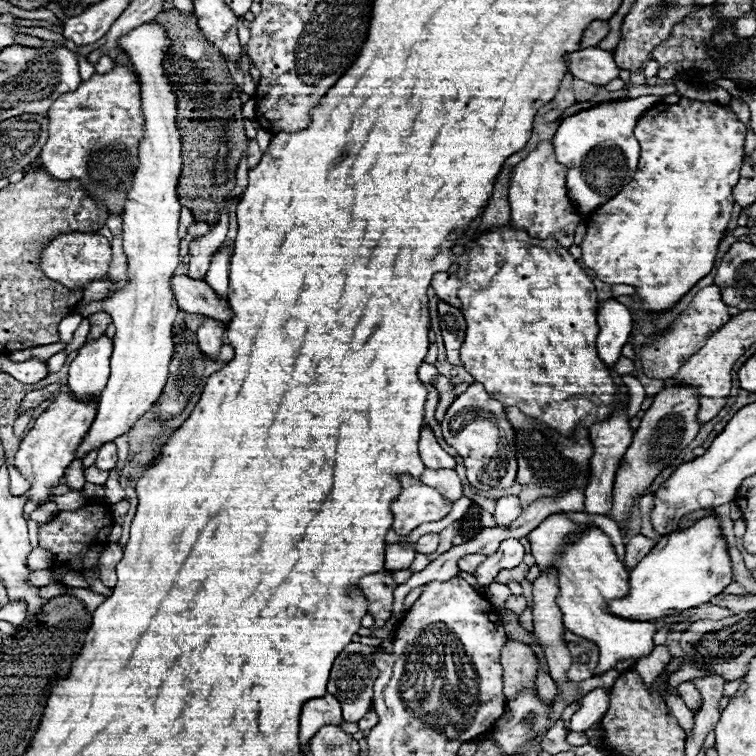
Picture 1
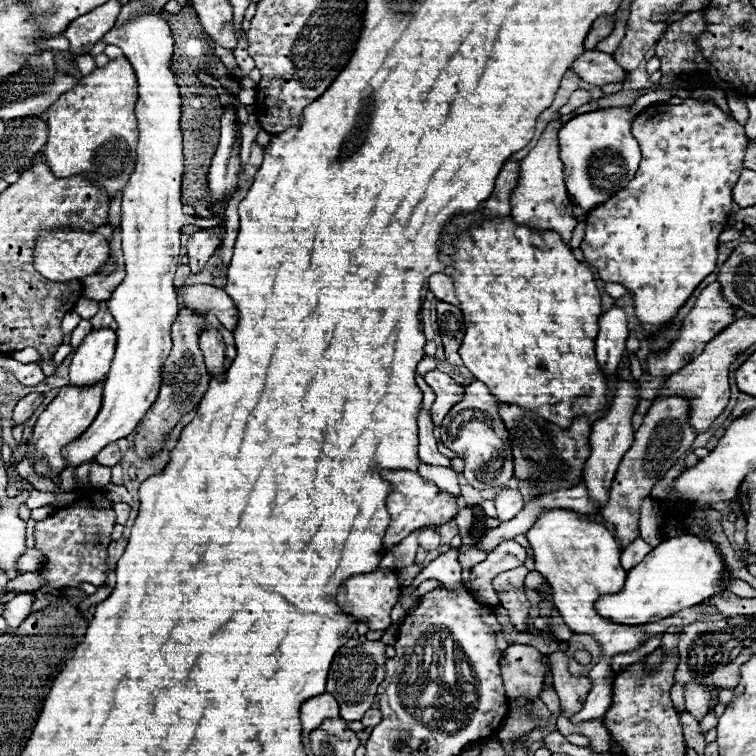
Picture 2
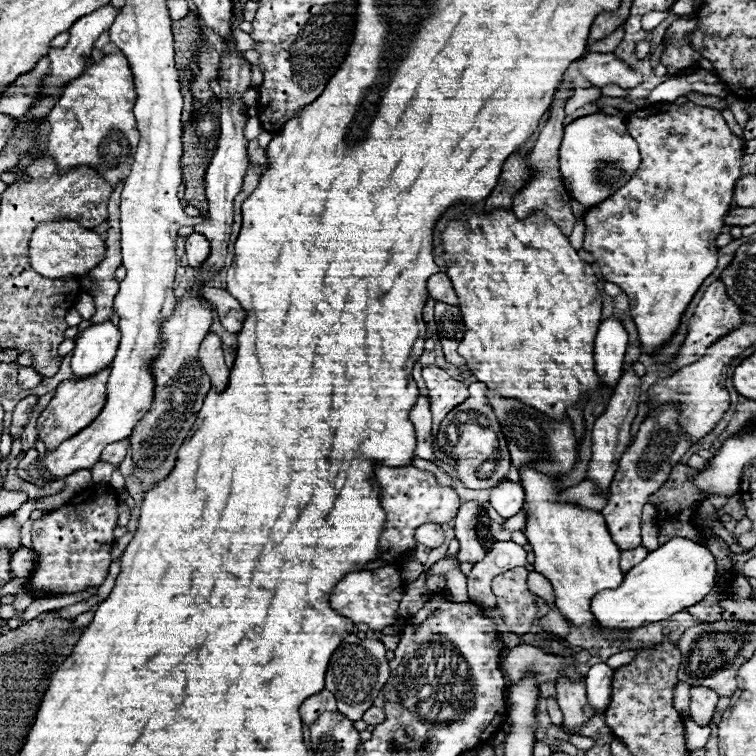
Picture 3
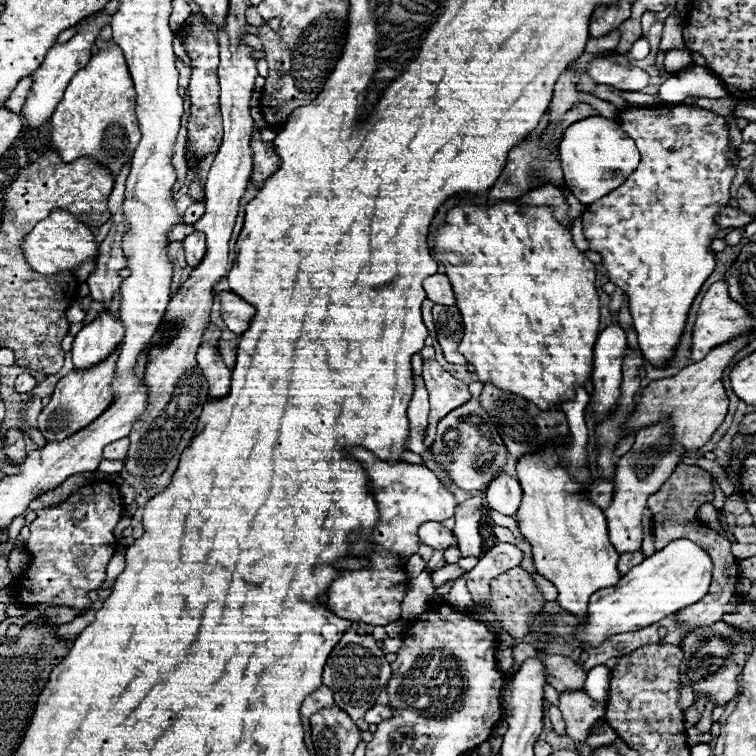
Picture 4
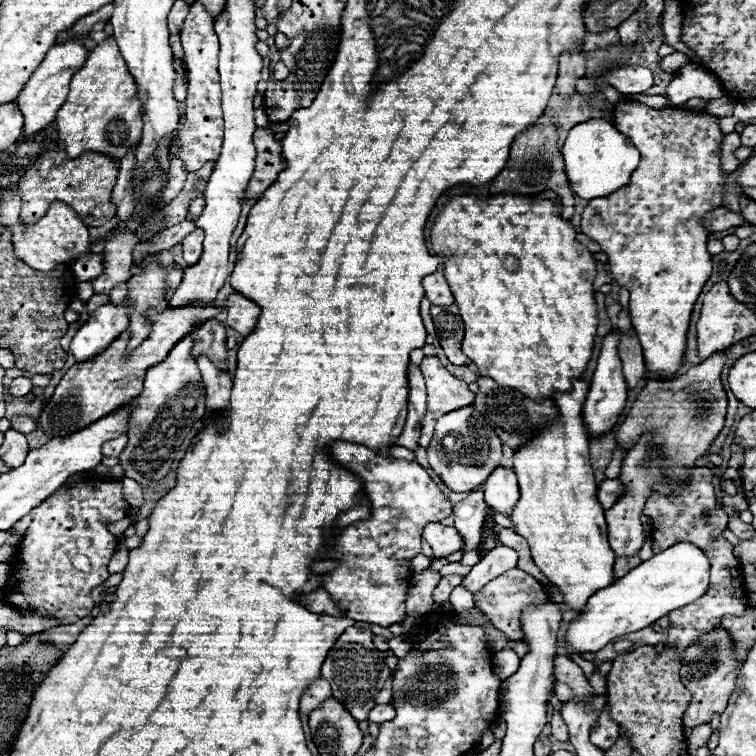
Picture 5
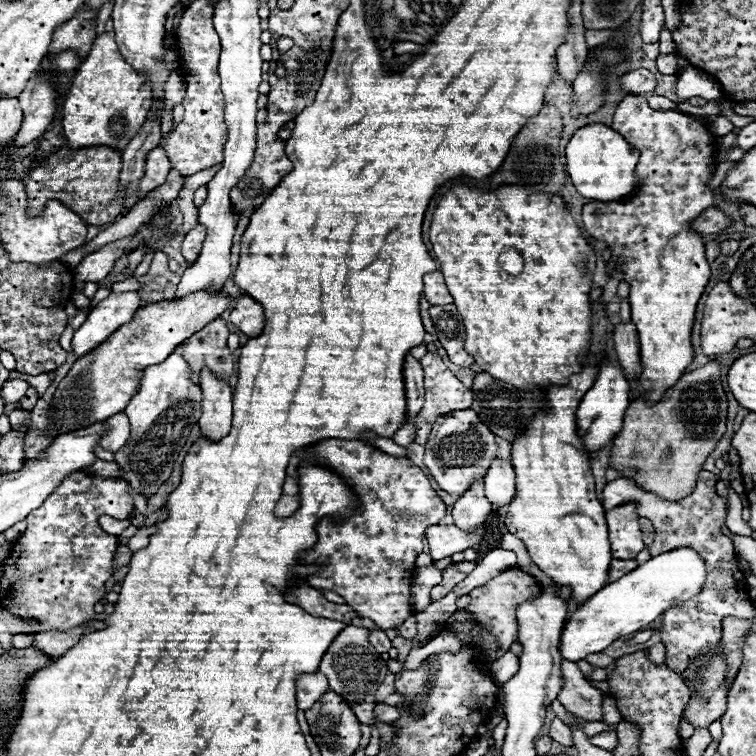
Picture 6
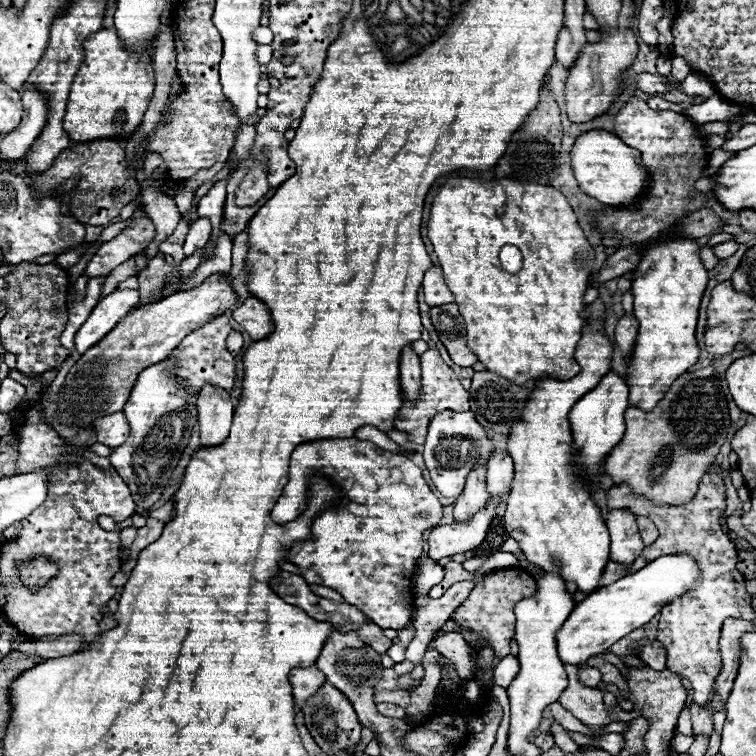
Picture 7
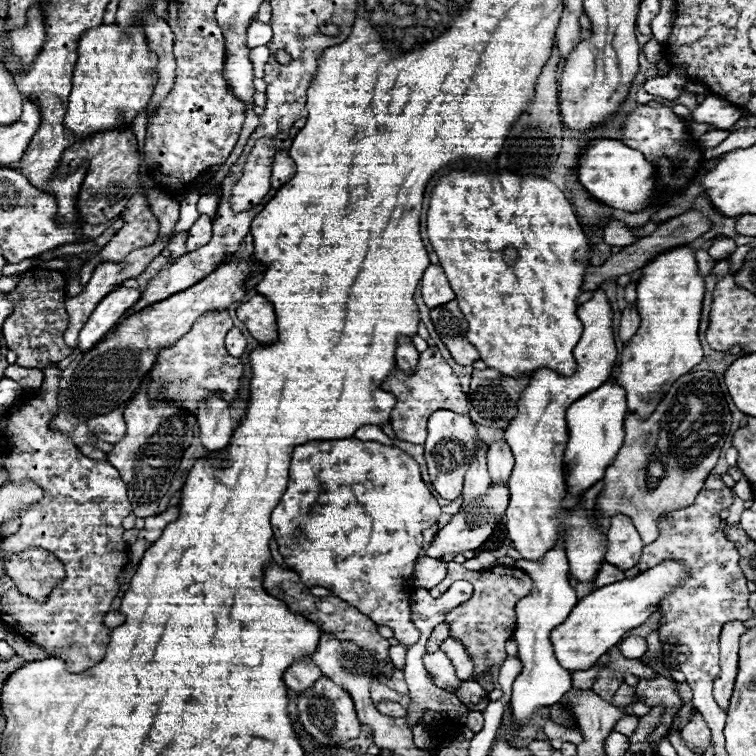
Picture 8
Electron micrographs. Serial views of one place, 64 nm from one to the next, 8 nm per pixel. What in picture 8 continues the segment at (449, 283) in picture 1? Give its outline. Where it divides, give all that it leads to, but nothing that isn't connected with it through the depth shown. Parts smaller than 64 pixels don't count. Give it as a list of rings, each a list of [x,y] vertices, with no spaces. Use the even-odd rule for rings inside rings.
[[[428,266],[422,278],[422,298],[428,308],[438,308],[448,300],[454,300],[454,292],[446,280],[446,274],[440,266]]]

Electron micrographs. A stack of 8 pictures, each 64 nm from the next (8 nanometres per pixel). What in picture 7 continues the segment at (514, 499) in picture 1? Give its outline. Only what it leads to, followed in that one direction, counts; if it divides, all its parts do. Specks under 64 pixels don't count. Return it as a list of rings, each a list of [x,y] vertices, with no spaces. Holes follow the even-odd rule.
[[[494,450],[486,466],[488,466],[486,484],[488,484],[490,496],[506,498],[510,494],[510,484],[512,484],[512,476],[514,476],[514,464],[512,464],[510,454],[506,450],[504,452]]]

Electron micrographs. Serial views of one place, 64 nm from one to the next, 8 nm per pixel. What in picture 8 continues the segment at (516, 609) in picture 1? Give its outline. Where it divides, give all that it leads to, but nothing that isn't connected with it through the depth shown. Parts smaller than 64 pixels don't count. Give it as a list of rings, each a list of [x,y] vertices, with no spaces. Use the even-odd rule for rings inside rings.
[[[448,562],[448,574],[446,578],[430,588],[430,594],[434,598],[440,598],[442,592],[450,588],[452,582],[456,580],[468,580],[474,584],[474,596],[460,604],[458,608],[450,610],[444,618],[444,622],[450,626],[450,638],[458,638],[462,646],[466,648],[470,660],[474,662],[474,674],[470,676],[470,682],[478,680],[478,676],[484,676],[486,672],[492,672],[494,668],[498,670],[500,664],[506,660],[506,650],[504,644],[510,640],[516,628],[516,612],[514,606],[520,598],[524,598],[532,590],[532,580],[520,572],[518,568],[512,566],[492,566],[480,572],[466,570],[462,564]]]

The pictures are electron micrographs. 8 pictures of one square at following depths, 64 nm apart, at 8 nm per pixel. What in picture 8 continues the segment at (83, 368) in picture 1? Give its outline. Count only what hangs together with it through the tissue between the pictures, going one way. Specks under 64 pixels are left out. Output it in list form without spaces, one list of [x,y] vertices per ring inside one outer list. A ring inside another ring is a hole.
[[[124,286],[104,296],[80,332],[80,338],[78,338],[80,350],[82,352],[90,350],[120,320],[120,316],[128,308],[132,308],[132,304],[136,304],[138,300],[140,300],[140,292],[136,288],[124,288]]]

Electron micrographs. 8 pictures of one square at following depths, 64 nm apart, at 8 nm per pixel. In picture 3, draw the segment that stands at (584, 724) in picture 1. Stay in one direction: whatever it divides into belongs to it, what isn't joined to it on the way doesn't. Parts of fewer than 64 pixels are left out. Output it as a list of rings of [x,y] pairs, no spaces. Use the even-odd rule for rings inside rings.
[[[524,466],[520,468],[520,482],[526,492],[524,534],[536,556],[536,572],[552,582],[556,592],[556,608],[568,616],[574,626],[594,628],[596,622],[590,612],[592,596],[606,588],[618,588],[624,578],[624,572],[618,566],[620,550],[608,534],[604,516],[600,512],[558,500],[560,492],[566,490],[560,478],[540,474],[538,470]],[[596,664],[588,670],[584,682],[586,682],[586,692],[588,692],[588,702],[596,712],[604,712],[610,700],[610,684],[612,684],[612,674],[614,670],[608,668],[606,664]]]

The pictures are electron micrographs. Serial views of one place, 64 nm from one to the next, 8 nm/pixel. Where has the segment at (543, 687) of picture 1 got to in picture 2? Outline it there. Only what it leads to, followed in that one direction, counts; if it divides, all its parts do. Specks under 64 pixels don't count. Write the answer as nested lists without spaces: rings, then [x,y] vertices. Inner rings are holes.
[[[544,688],[542,690],[542,694],[540,694],[540,698],[544,700],[544,704],[548,706],[548,710],[556,716],[556,718],[560,718],[560,704],[558,704],[558,696],[556,696],[556,692],[552,690],[552,688]]]

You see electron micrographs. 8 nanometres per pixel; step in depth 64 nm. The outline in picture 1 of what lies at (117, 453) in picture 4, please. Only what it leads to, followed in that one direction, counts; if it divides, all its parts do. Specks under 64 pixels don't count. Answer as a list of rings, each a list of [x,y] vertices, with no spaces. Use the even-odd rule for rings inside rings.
[[[108,442],[98,450],[98,458],[96,458],[96,466],[100,470],[112,470],[116,466],[118,454],[116,454],[116,444]]]

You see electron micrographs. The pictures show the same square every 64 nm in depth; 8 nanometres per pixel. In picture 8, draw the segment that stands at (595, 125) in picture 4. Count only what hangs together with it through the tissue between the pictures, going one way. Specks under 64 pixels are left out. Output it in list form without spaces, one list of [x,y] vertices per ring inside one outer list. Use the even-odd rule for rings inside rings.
[[[590,140],[584,146],[584,152],[580,154],[580,166],[578,166],[580,184],[596,200],[612,208],[620,208],[628,212],[644,210],[658,192],[654,174],[656,174],[656,166],[652,162],[648,162],[638,150],[632,150],[618,140]]]

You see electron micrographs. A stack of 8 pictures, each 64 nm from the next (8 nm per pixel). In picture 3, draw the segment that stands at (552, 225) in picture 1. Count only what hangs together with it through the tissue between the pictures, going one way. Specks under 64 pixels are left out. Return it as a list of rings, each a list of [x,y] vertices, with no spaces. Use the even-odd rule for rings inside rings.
[[[564,78],[562,84],[558,86],[556,94],[554,94],[550,118],[548,118],[546,126],[542,128],[540,138],[538,138],[534,150],[532,150],[530,156],[528,156],[528,162],[536,168],[536,176],[532,176],[530,184],[526,184],[524,190],[520,190],[520,194],[516,194],[516,196],[514,196],[514,202],[512,202],[512,210],[514,210],[514,214],[516,214],[518,218],[526,218],[526,216],[530,216],[532,212],[544,212],[550,220],[554,220],[554,222],[560,226],[560,230],[562,230],[566,236],[570,236],[576,218],[572,216],[572,210],[570,210],[570,206],[568,206],[570,194],[566,192],[566,188],[564,188],[564,184],[562,184],[560,170],[558,170],[558,148],[560,148],[560,142],[562,142],[562,130],[564,130],[564,124],[562,124],[562,120],[564,120],[564,116],[566,116],[566,114],[564,114],[564,106],[566,106],[566,102],[572,98],[572,94],[574,94],[574,92],[572,92],[572,88],[570,88],[570,80]]]

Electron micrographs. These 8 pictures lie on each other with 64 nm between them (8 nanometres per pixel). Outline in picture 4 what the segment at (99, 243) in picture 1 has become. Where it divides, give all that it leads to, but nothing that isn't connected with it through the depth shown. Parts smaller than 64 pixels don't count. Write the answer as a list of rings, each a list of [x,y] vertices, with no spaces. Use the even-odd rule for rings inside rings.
[[[54,210],[50,212],[48,218],[38,222],[30,234],[26,234],[24,242],[20,244],[26,262],[40,274],[56,274],[60,270],[74,270],[80,266],[84,260],[96,258],[98,256],[98,244],[94,242],[94,234],[78,222],[68,210]]]

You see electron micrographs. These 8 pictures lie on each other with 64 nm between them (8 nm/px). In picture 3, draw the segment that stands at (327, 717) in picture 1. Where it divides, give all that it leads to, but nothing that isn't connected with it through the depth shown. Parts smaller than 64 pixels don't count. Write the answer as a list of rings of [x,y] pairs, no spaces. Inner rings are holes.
[[[322,690],[314,696],[310,696],[302,706],[300,706],[300,716],[304,724],[312,724],[322,712],[334,712],[336,710],[336,700],[332,692]]]

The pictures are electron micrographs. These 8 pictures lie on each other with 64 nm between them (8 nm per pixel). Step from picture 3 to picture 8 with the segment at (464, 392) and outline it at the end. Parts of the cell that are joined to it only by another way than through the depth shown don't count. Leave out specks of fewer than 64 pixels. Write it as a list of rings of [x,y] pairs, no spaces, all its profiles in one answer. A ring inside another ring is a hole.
[[[430,346],[420,354],[420,362],[412,372],[394,368],[390,376],[380,384],[380,388],[396,396],[396,408],[392,408],[390,412],[390,424],[400,440],[406,440],[412,444],[426,442],[426,420],[432,412],[440,408],[450,408],[458,414],[468,414],[468,402],[464,392],[460,390],[460,380],[452,372],[448,362],[442,358],[436,346]]]

